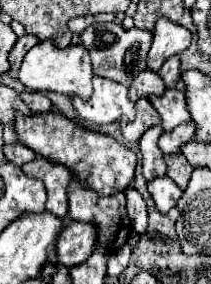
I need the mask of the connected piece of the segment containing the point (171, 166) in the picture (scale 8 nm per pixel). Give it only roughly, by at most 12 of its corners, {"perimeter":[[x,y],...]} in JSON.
{"perimeter":[[183,153],[165,155],[167,175],[187,187],[193,167]]}

